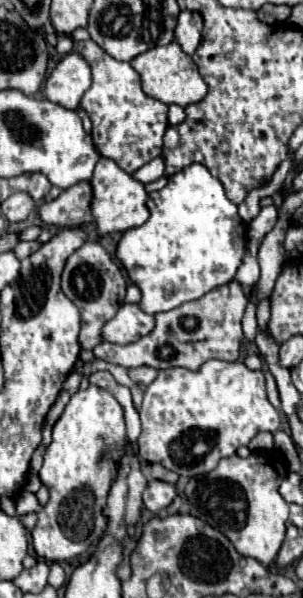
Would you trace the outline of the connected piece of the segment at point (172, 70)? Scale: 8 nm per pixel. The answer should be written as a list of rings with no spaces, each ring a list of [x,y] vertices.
[[[171,41],[169,45],[163,45],[163,47],[153,47],[141,55],[137,55],[135,59],[131,59],[131,67],[141,75],[143,91],[157,101],[163,101],[167,105],[175,103],[175,105],[187,107],[189,103],[197,103],[205,97],[207,85],[205,85],[203,77],[199,75],[197,65],[193,63],[193,59],[189,55],[185,55],[181,51],[181,47],[177,47],[175,41]]]

